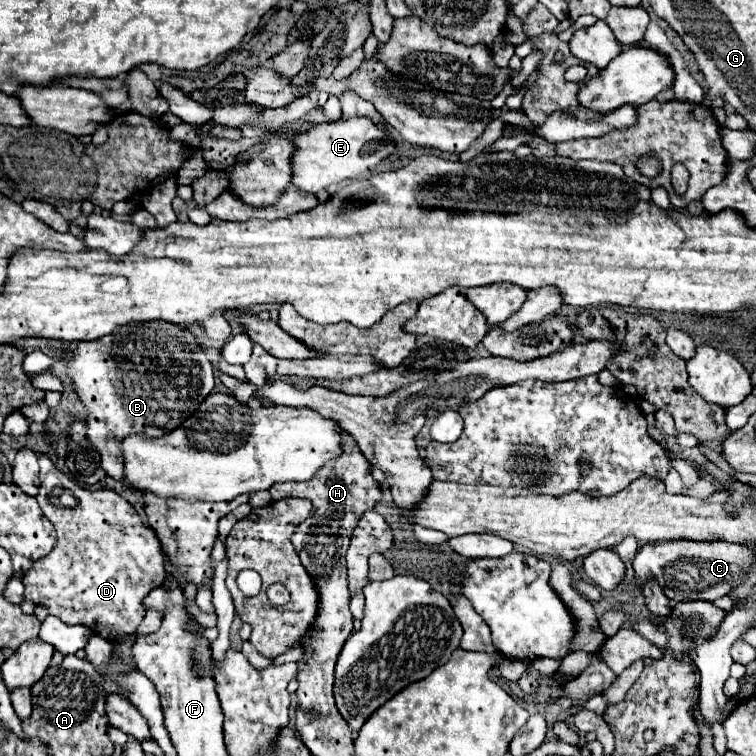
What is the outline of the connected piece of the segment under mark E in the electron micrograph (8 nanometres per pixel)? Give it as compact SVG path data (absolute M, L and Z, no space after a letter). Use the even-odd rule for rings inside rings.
M351 118L313 126L309 132L299 134L293 140L293 148L291 186L305 194L317 194L319 190L349 178L371 178L375 166L397 150L397 144L389 132L379 130L369 118Z

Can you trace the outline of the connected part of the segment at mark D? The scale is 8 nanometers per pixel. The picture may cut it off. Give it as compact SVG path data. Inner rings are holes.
M41 456L39 464L41 488L37 500L43 514L57 530L57 544L51 554L37 560L23 574L21 580L25 584L25 600L31 600L33 604L43 604L49 614L61 618L65 624L85 624L105 640L127 638L135 634L145 616L143 598L165 580L165 556L155 532L143 524L143 520L137 516L137 510L117 492L81 488L75 482L75 476L63 474L49 456Z

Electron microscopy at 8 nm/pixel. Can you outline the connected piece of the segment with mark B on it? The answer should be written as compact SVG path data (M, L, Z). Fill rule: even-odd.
M143 322L143 324L133 324L133 326L117 326L117 330L113 334L107 334L105 338L97 338L97 340L89 340L89 342L73 342L73 344L53 344L55 350L63 350L63 352L71 352L71 360L67 362L67 376L73 382L75 394L81 400L81 404L87 410L87 440L99 450L101 454L101 466L103 470L115 478L117 482L125 482L123 476L123 458L121 458L121 442L125 440L125 436L129 434L145 434L145 436L165 436L169 430L175 430L181 426L181 422L185 418L189 418L189 414L193 414L193 410L197 410L197 406L211 394L213 390L213 370L211 370L211 362L207 360L205 352L201 350L197 338L193 336L193 332L187 326L173 326L171 322Z

